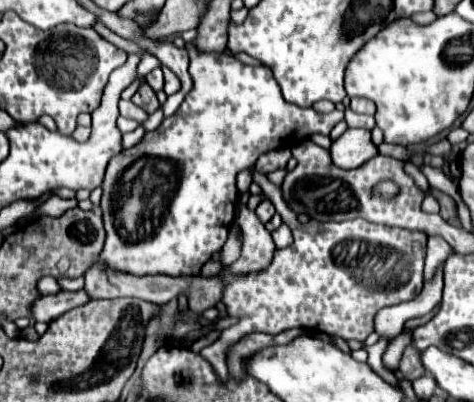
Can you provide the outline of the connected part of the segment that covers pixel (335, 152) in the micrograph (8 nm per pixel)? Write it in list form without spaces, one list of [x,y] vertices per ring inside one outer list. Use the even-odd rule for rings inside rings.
[[[347,129],[331,145],[333,163],[341,169],[357,169],[367,163],[367,159],[373,159],[377,153],[377,145],[373,145],[371,131],[367,129]]]

